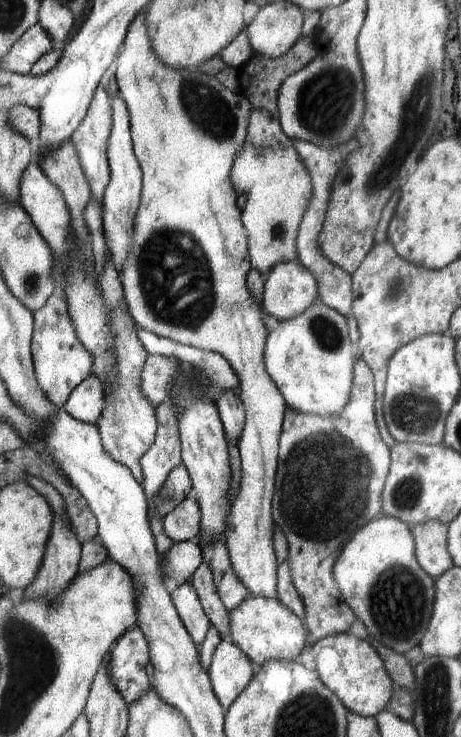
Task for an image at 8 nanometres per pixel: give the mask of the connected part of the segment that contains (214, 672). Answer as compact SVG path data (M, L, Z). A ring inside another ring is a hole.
M232 640L220 641L214 649L207 670L214 694L224 712L238 698L238 695L251 683L255 675L251 660Z

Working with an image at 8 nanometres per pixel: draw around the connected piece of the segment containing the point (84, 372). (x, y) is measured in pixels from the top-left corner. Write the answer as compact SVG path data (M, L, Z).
M60 293L50 295L45 306L33 313L31 353L35 377L44 394L57 409L62 409L79 382L91 374L93 356L88 354L75 335L67 304Z

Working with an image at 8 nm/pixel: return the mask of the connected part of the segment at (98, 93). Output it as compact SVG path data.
M100 83L94 91L87 113L70 138L75 144L82 170L91 188L92 197L100 202L111 177L107 159L107 144L112 130L112 115L111 98L108 96L105 84Z

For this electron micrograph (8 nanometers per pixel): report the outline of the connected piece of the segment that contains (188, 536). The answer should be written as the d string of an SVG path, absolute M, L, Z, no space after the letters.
M187 496L164 516L163 529L175 543L197 540L201 534L201 510L197 499Z

